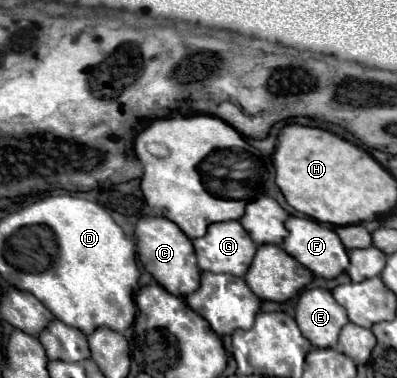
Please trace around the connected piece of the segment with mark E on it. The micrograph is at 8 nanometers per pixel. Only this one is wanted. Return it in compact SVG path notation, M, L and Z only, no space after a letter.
M324 288L302 292L296 306L296 324L316 348L336 346L342 326L348 322L346 310Z

